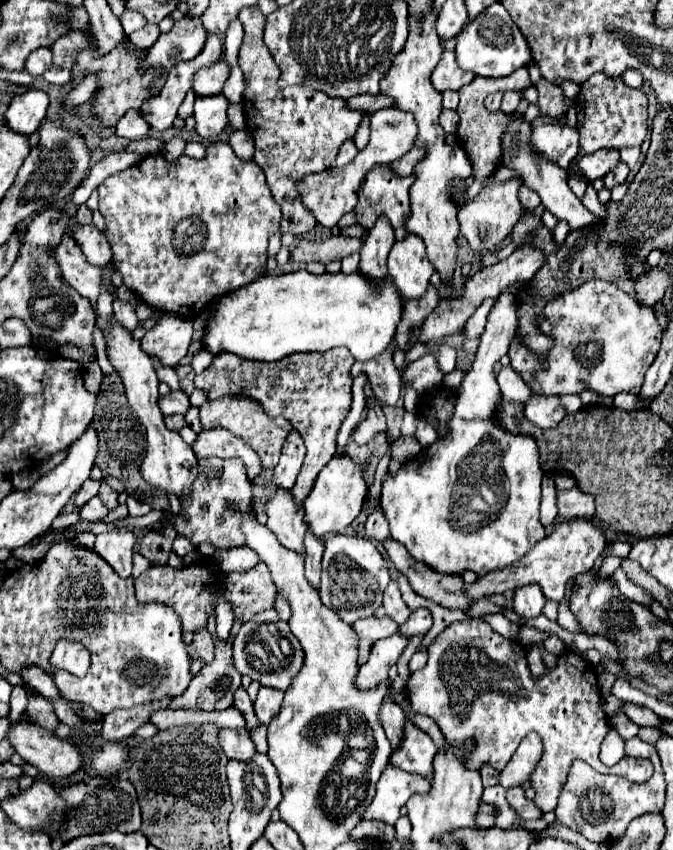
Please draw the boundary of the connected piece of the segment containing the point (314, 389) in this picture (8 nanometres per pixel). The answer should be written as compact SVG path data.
M336 347L326 353L290 355L288 359L280 359L280 363L244 363L242 359L236 359L236 355L216 355L210 367L196 375L194 385L206 393L208 401L226 395L242 395L258 401L268 417L282 415L292 423L308 449L296 487L292 489L294 503L302 505L310 495L320 469L336 455L336 433L352 407L352 363L352 353L344 347Z

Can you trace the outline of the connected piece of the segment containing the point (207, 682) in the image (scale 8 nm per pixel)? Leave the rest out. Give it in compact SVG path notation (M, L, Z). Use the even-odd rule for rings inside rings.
M220 639L216 641L214 647L214 661L206 663L198 675L192 677L188 689L184 691L184 695L172 699L168 709L200 709L200 711L222 711L228 709L234 701L234 693L240 687L240 673L234 667L232 661L232 639L228 639L226 643L222 643Z

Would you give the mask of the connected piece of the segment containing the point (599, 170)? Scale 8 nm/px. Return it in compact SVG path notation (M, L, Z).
M600 149L594 155L580 155L578 157L578 171L588 181L594 181L598 177L608 175L608 171L612 171L618 163L620 163L620 153L616 149L612 149L612 151Z

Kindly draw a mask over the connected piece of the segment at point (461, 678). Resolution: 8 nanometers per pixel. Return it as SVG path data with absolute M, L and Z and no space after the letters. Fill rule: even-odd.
M470 619L470 621L464 621L464 623L454 623L454 625L446 627L428 647L426 667L410 675L410 679L406 683L406 693L410 697L410 703L412 703L414 711L418 711L418 713L436 721L436 725L444 733L450 747L458 749L458 747L462 747L464 741L470 741L470 739L476 741L476 747L470 751L470 755L466 759L466 767L472 769L472 771L480 771L484 765L490 765L496 771L502 771L506 767L506 763L510 761L510 757L514 755L520 741L530 731L536 731L540 735L542 743L544 743L544 755L542 755L542 761L538 763L536 771L532 773L530 783L536 791L534 801L544 813L556 809L558 795L560 795L560 791L566 783L566 775L568 775L570 765L572 765L574 759L586 761L598 773L620 775L620 777L624 777L632 783L648 781L650 775L654 773L654 767L652 767L650 759L622 757L612 767L606 767L600 761L600 757L598 757L600 755L600 743L606 737L606 733L610 731L610 723L608 723L608 717L602 711L596 673L594 673L594 669L590 667L588 661L584 663L584 657L566 651L566 653L560 655L558 667L548 669L546 675L536 681L530 675L524 647L520 643L512 641L512 639L506 639L506 637L498 635L482 619Z

